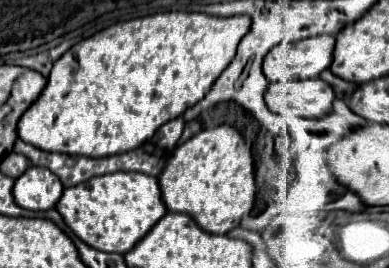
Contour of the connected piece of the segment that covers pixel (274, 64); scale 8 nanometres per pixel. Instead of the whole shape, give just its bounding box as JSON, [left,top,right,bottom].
[262,34,334,82]

